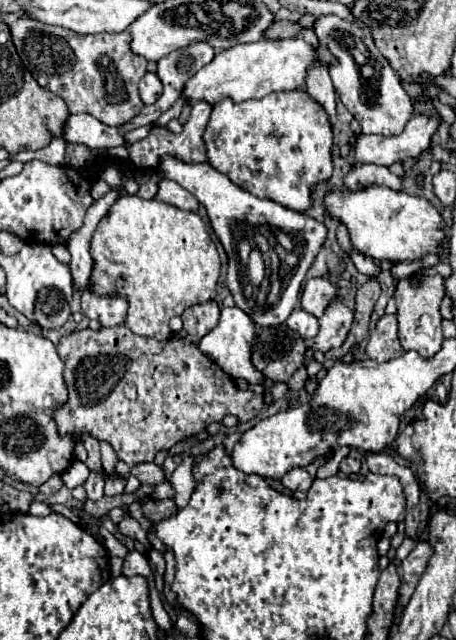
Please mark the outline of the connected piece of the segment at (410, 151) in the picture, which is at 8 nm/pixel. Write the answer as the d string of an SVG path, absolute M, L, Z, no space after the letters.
M423 114L413 116L401 134L397 136L375 136L359 134L355 146L355 164L381 164L391 166L407 158L417 158L431 142L437 128L437 118Z

